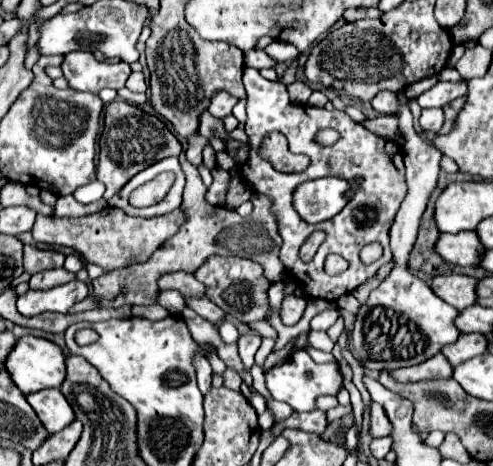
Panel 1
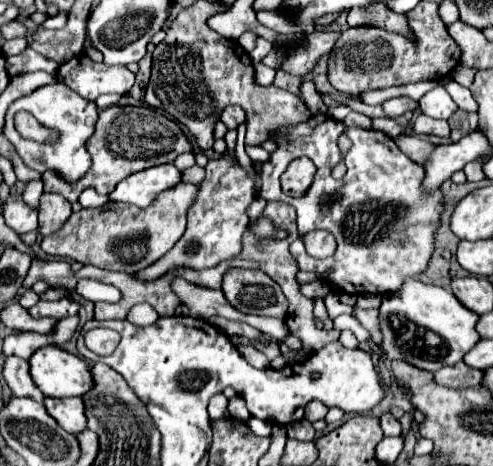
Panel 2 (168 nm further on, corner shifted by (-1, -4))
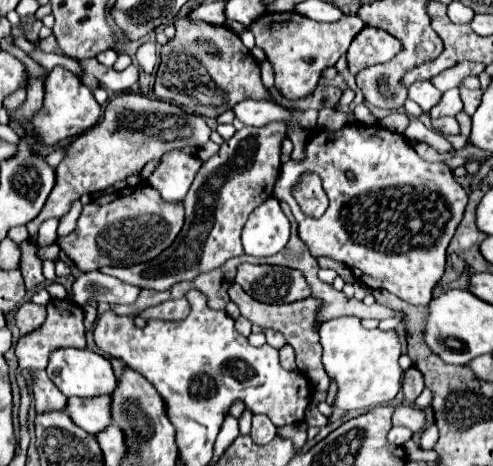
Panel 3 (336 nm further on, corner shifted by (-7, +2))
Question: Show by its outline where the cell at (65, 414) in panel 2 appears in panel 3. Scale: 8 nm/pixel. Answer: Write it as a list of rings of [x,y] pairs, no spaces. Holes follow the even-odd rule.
[[[106,394],[92,396],[92,398],[72,396],[72,398],[68,398],[66,412],[76,426],[80,426],[82,430],[86,430],[90,434],[96,434],[110,424],[108,406],[110,406],[110,398]]]

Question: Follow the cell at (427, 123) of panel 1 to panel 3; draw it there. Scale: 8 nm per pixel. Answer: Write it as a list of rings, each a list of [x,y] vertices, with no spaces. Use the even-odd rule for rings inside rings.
[[[436,118],[436,120],[432,120],[432,128],[442,134],[458,134],[460,132],[456,118]]]

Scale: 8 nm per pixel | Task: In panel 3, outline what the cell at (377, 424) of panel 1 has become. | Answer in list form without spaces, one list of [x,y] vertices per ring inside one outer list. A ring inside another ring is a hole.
[[[400,406],[394,410],[392,424],[394,426],[406,426],[412,432],[418,432],[424,428],[424,412],[416,406]]]

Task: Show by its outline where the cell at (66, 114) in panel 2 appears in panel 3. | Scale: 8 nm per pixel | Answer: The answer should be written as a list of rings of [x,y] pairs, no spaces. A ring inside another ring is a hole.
[[[54,68],[52,74],[48,74],[46,84],[44,84],[42,108],[32,118],[32,134],[38,146],[56,148],[58,144],[62,144],[62,140],[92,128],[100,120],[100,114],[102,114],[100,104],[94,100],[88,88],[76,82],[76,74],[72,74],[66,68]]]

